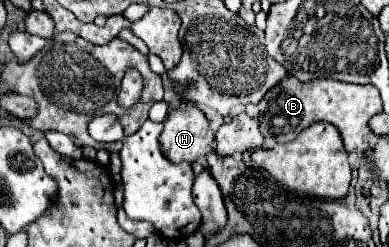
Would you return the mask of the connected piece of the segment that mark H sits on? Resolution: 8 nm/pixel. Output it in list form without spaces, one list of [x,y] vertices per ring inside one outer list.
[[[187,105],[183,109],[175,109],[167,115],[165,119],[165,129],[161,133],[161,149],[165,153],[165,157],[171,163],[195,163],[197,159],[205,157],[211,153],[213,149],[213,131],[209,129],[209,121],[203,115],[203,111],[199,111],[195,105]]]

